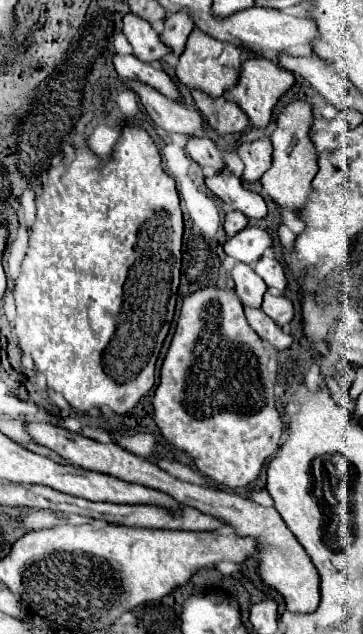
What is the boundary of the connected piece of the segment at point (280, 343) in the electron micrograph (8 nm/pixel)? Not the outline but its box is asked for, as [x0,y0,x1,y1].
[244,308,292,352]

